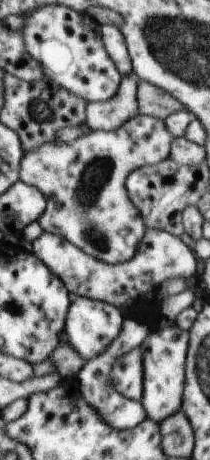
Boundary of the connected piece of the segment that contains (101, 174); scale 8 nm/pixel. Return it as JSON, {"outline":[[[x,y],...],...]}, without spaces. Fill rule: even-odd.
{"outline":[[[137,113],[115,130],[89,129],[68,144],[51,140],[24,152],[18,180],[35,186],[45,197],[45,210],[36,220],[41,230],[72,241],[103,264],[121,264],[133,258],[143,238],[140,212],[127,198],[124,184],[132,171],[169,157],[173,139],[163,119]]]}

